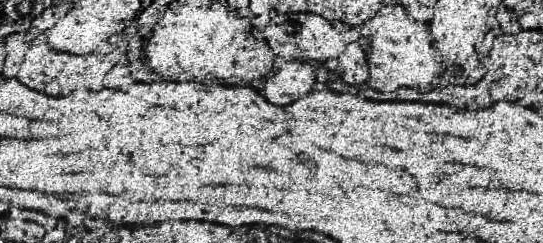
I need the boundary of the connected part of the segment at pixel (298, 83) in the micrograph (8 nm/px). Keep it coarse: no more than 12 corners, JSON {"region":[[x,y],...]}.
{"region":[[286,61],[266,83],[274,105],[288,105],[314,83],[308,61]]}

